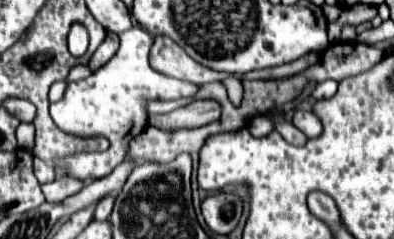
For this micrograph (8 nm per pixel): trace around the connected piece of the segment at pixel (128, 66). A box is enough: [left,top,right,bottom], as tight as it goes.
[51,26,197,182]

